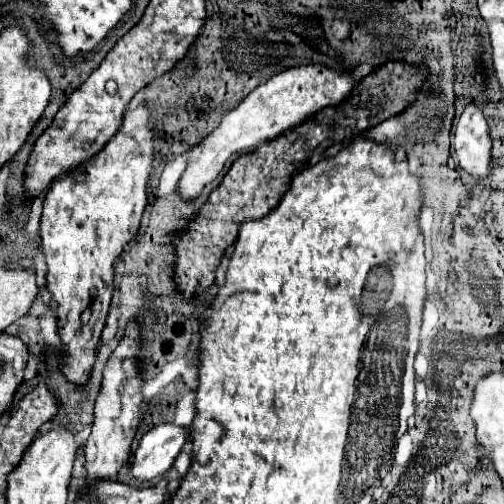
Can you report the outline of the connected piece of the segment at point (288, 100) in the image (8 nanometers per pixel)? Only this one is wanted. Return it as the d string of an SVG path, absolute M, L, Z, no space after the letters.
M302 65L270 77L266 83L258 85L236 109L226 113L220 125L190 149L188 165L176 189L180 199L186 203L198 199L204 185L220 175L230 155L242 149L252 151L262 143L272 141L286 129L296 127L296 123L302 123L304 119L308 119L308 115L312 115L312 111L318 111L320 107L332 107L332 103L340 103L340 99L344 99L344 95L348 95L354 85L356 83L350 73L338 73L324 65Z

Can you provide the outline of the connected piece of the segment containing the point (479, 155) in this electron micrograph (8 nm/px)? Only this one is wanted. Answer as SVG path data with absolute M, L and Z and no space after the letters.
M468 105L458 119L452 151L458 161L458 167L476 179L490 175L492 165L492 139L488 133L486 119L478 105Z

